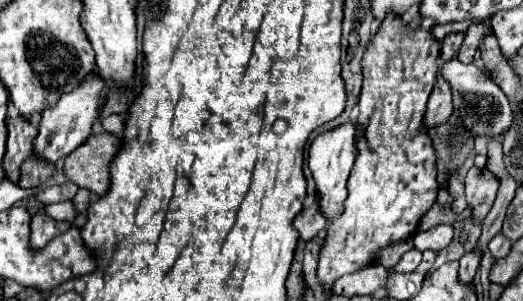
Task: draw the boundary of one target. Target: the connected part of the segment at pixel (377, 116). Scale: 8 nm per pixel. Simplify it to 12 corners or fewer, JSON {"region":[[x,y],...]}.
{"region":[[383,19],[327,285],[413,237],[437,199],[423,129],[439,41]]}

